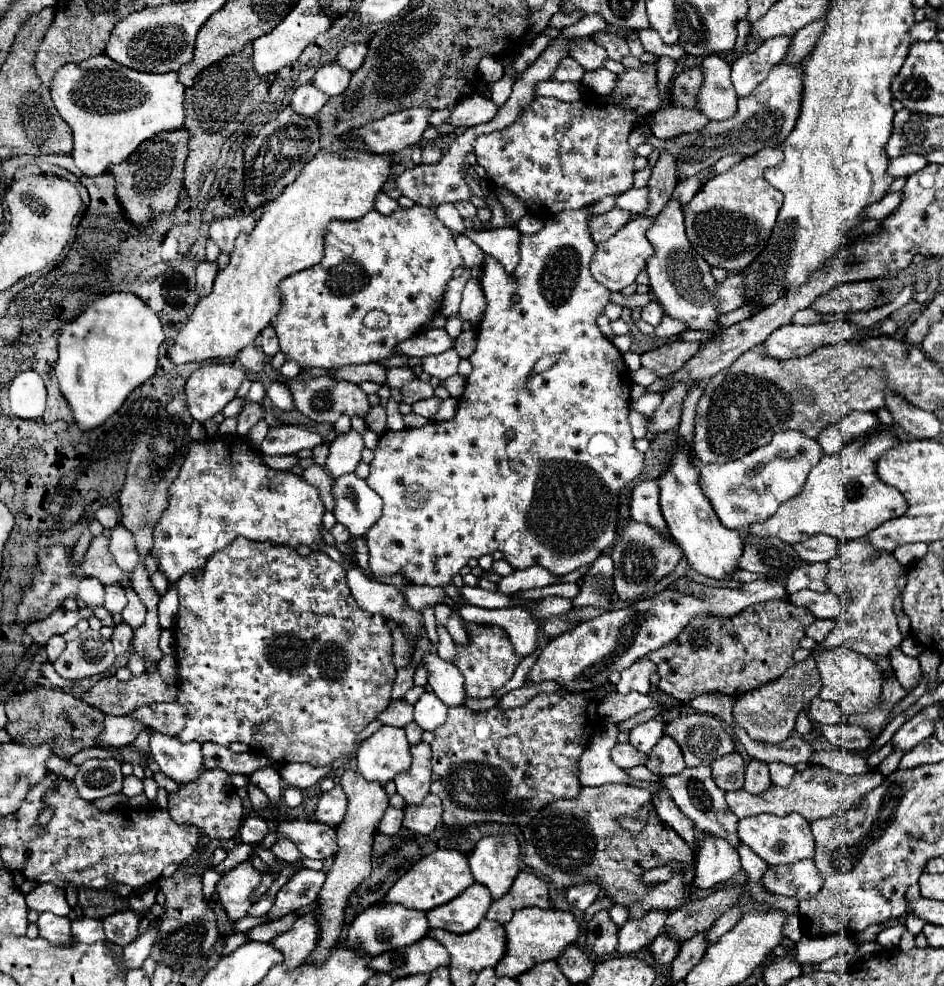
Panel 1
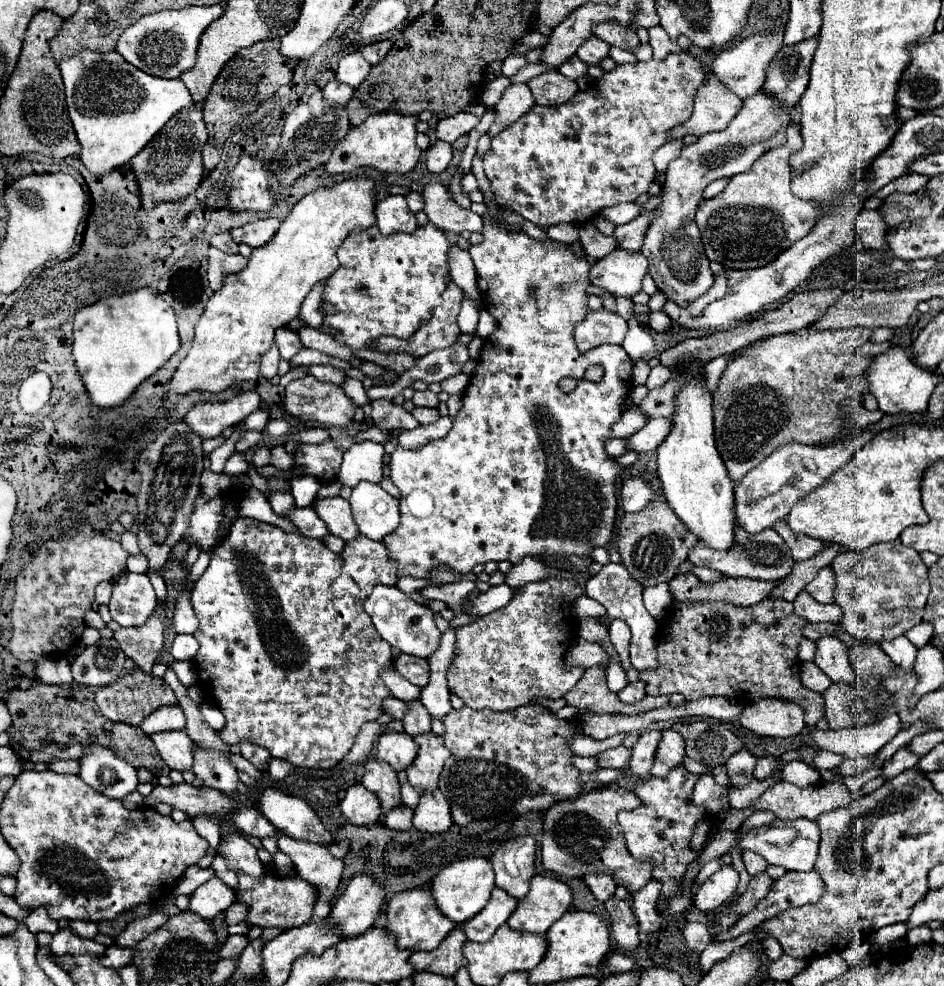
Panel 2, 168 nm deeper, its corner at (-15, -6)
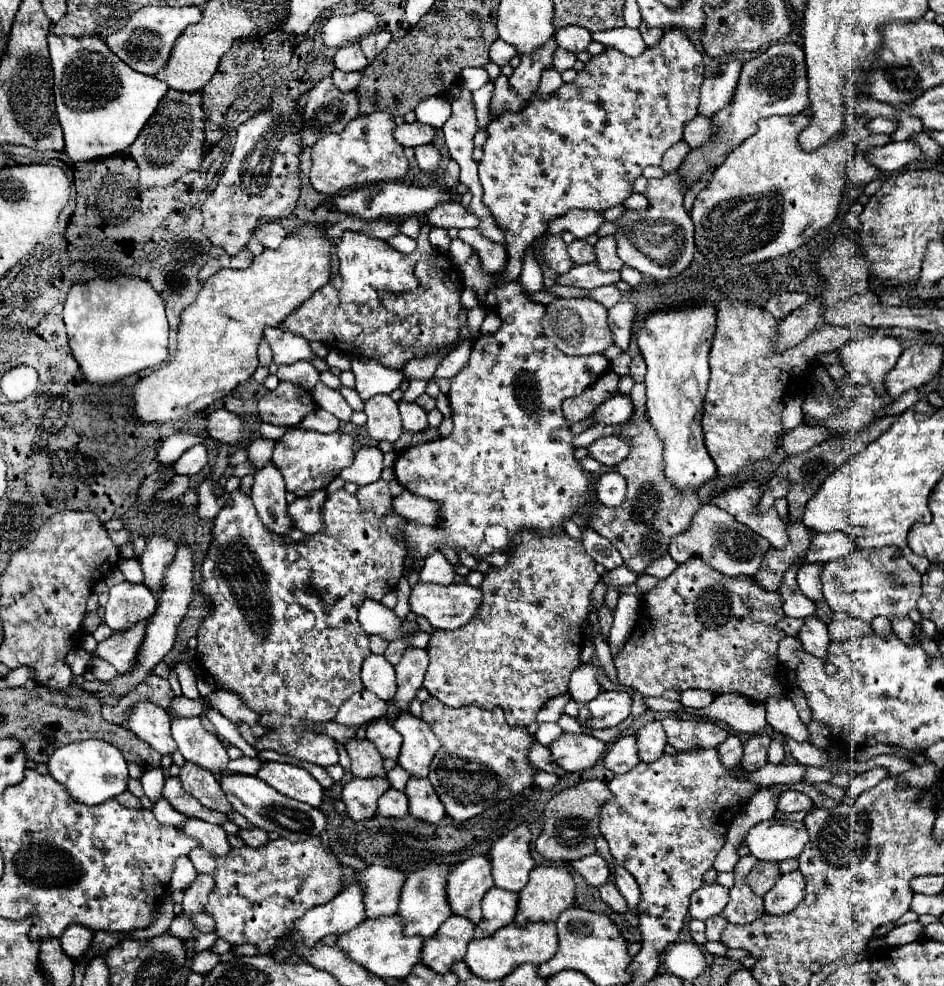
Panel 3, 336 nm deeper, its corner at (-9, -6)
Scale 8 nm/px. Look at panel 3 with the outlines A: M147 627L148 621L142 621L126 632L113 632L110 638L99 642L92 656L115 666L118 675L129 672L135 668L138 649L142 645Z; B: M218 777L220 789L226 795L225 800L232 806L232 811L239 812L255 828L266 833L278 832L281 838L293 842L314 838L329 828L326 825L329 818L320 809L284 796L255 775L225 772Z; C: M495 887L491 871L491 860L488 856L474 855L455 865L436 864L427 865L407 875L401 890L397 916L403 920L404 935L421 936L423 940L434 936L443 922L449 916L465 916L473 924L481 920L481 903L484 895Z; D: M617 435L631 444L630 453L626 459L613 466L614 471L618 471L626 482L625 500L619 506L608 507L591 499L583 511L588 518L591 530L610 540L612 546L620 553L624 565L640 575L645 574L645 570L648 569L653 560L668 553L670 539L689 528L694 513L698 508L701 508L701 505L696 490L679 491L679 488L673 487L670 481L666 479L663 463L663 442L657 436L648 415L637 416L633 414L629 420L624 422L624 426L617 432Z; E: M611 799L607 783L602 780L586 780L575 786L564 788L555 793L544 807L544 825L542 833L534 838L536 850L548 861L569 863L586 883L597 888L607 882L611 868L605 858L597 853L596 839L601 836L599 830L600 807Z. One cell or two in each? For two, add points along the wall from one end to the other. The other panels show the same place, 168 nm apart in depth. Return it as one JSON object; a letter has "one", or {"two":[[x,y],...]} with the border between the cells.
{"A":"one","B":"one","C":{"two":[[452,866],[446,877],[446,899],[452,912]]},"D":"one","E":{"two":[[596,853],[583,855],[569,863]]}}

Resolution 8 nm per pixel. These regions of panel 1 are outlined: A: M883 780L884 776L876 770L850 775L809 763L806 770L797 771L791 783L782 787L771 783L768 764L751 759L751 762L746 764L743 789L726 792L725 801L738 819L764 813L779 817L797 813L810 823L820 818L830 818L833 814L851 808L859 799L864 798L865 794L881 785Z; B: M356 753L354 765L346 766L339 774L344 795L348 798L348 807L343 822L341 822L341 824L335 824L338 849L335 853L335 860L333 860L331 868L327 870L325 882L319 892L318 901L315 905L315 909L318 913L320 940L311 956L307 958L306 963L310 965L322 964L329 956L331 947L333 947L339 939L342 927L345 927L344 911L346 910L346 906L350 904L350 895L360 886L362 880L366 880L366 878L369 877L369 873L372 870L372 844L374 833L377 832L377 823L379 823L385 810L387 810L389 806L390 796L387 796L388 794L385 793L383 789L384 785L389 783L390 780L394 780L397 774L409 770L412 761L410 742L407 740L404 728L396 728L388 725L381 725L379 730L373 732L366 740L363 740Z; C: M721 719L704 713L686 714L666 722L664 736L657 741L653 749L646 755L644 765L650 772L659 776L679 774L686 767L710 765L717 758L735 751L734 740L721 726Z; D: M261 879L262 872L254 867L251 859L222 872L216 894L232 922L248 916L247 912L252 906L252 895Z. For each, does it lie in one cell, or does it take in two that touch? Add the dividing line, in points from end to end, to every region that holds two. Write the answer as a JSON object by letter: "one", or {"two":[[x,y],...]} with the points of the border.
{"A":{"two":[[772,785],[756,794],[743,789]]},"B":{"two":[[354,764],[355,768],[367,780],[379,781],[383,785]]},"C":{"two":[[664,735],[668,735],[678,746],[686,766]]},"D":"one"}

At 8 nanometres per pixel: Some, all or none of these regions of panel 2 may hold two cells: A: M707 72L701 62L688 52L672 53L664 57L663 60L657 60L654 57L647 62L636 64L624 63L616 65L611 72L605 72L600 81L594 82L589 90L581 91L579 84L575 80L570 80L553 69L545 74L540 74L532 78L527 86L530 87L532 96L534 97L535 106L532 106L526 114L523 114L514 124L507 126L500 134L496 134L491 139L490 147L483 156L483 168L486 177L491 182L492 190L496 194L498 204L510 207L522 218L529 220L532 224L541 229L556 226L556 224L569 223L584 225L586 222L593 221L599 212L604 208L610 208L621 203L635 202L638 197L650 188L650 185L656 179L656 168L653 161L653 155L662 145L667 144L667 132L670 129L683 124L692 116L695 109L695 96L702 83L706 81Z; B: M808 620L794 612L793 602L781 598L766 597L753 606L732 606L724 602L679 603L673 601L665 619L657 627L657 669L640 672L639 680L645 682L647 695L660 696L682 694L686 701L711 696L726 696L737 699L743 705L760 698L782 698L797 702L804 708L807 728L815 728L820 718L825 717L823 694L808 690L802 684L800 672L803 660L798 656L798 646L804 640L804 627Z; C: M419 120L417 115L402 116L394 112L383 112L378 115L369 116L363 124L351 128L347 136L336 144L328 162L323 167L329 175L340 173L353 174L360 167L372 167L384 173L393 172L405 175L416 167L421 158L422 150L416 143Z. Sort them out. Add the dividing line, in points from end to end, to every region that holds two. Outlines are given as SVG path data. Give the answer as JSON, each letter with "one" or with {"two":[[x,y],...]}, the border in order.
{"A":{"two":[[580,90],[572,99],[564,103],[557,105],[535,105]]},"B":"one","C":"one"}

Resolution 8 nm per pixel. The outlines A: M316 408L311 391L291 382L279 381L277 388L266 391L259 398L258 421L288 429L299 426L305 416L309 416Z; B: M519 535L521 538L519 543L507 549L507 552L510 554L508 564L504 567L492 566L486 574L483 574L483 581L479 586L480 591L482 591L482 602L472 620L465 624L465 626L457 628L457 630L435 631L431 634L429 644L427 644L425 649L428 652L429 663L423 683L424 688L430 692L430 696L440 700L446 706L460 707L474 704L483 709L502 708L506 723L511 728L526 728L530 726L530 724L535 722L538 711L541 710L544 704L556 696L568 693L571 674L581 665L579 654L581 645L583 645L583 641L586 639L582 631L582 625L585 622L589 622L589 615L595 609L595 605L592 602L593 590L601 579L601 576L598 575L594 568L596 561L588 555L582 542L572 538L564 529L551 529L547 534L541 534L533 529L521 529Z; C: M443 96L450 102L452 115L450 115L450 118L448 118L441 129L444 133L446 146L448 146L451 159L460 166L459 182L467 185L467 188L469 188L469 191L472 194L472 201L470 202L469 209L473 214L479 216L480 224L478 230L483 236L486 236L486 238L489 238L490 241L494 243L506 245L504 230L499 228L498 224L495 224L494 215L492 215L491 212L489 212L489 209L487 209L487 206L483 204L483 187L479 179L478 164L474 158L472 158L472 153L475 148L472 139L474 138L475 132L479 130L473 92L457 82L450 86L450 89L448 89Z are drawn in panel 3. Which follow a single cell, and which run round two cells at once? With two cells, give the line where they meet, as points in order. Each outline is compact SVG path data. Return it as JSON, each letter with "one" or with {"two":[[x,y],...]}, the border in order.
{"A":"one","B":"one","C":"one"}

